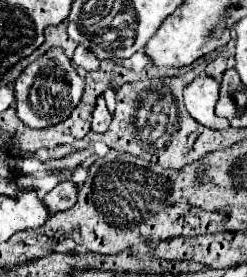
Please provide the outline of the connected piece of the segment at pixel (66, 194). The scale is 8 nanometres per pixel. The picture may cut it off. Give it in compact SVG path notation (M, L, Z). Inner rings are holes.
M60 181L60 185L56 185L50 193L46 193L44 203L46 207L50 207L50 213L56 213L70 209L76 203L76 195L78 195L78 187L72 181Z

